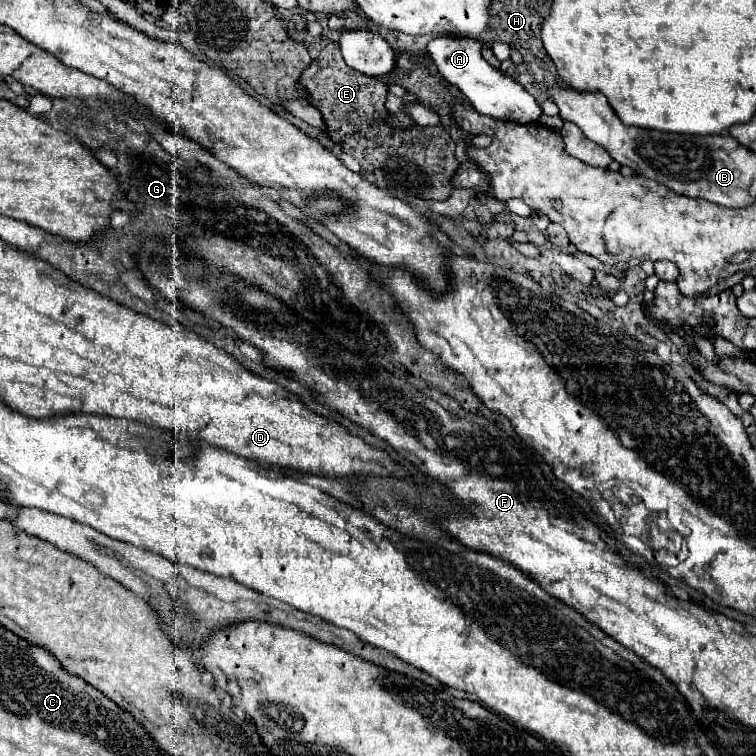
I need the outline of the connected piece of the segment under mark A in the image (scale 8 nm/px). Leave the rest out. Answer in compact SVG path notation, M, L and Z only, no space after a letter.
M440 36L428 42L428 54L434 60L442 78L450 86L456 86L464 94L464 98L474 106L474 110L478 110L484 116L510 120L518 124L536 122L542 114L540 104L518 82L514 82L514 78L492 68L482 58L480 50L482 50L482 42L470 38L458 38L458 36Z

